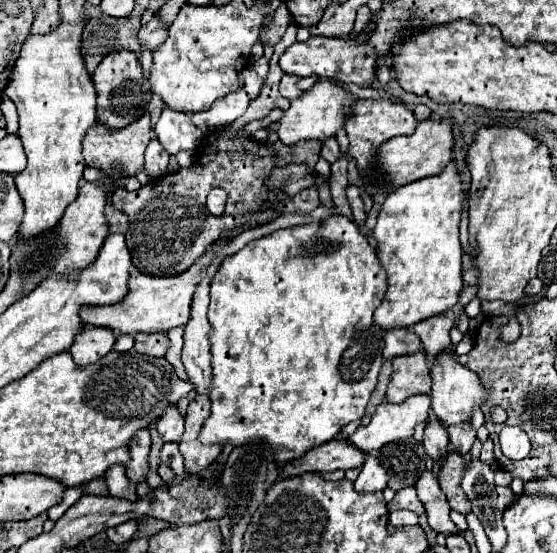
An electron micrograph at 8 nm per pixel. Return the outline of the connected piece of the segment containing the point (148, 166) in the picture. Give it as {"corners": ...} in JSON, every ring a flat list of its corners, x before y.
{"corners":[[158,139,150,141,150,145,146,147,146,163,144,163,144,171,148,175,166,175,166,165,168,165,170,155,166,155,166,149,160,147]]}

